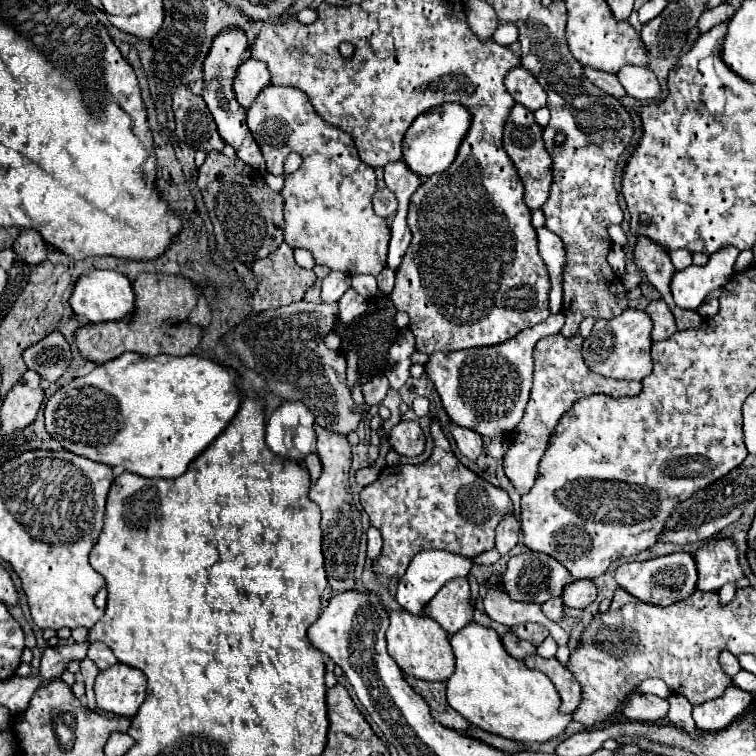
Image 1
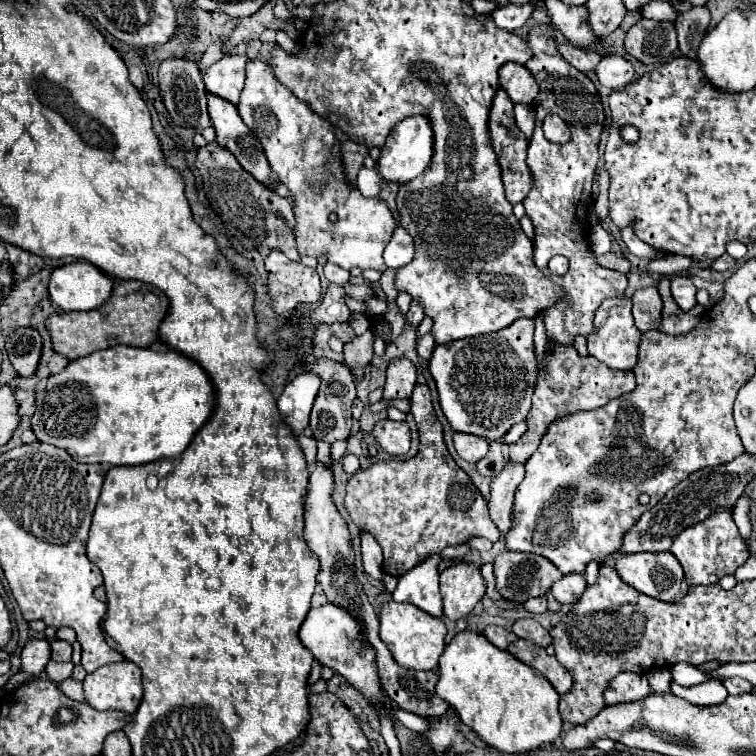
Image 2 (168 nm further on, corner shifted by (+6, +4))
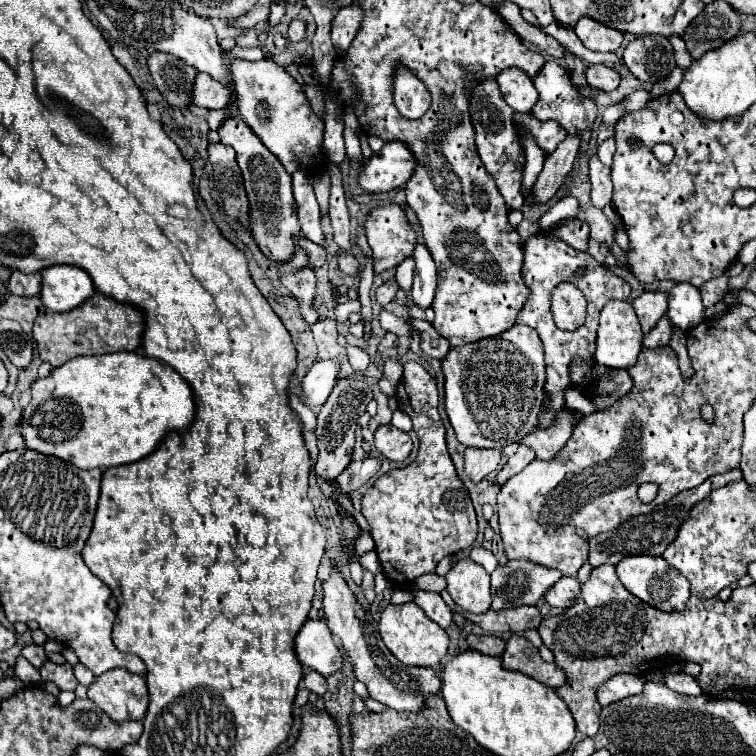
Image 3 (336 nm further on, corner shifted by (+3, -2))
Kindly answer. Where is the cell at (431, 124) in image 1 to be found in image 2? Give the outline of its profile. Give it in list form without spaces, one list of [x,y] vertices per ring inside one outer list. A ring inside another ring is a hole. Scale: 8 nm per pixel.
[[[410,116],[394,126],[390,136],[386,138],[384,146],[380,148],[380,156],[376,160],[378,174],[386,182],[408,182],[420,176],[432,160],[432,128],[428,118],[424,116]]]

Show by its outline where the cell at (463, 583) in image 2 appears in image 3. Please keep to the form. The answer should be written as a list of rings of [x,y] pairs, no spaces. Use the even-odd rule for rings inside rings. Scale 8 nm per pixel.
[[[459,560],[447,572],[447,592],[463,612],[481,614],[491,606],[491,578],[473,560]]]

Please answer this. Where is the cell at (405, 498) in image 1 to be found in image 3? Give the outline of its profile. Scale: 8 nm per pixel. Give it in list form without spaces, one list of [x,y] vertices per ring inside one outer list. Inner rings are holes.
[[[411,360],[403,366],[397,402],[413,420],[413,430],[419,436],[419,454],[409,466],[389,470],[375,480],[363,494],[361,514],[371,526],[375,552],[385,578],[405,586],[423,574],[435,572],[447,554],[469,548],[477,538],[477,514],[447,452],[445,426],[437,412],[435,378],[431,378],[421,364]]]

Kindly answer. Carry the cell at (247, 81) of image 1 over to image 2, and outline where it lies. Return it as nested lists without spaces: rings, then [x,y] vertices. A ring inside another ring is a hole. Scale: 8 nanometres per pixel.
[[[224,56],[202,72],[206,92],[220,96],[232,104],[238,102],[246,78],[246,56]]]

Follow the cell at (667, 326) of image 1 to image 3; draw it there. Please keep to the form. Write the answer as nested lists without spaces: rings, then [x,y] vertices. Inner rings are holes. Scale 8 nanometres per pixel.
[[[643,292],[639,298],[633,300],[635,314],[641,322],[645,334],[657,324],[657,320],[667,312],[667,294],[665,292]]]

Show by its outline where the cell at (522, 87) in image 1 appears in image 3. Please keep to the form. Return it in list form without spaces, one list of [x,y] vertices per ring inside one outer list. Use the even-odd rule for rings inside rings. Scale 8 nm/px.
[[[507,68],[497,76],[499,90],[505,102],[515,112],[531,112],[539,100],[539,92],[533,86],[531,78],[521,68]]]

